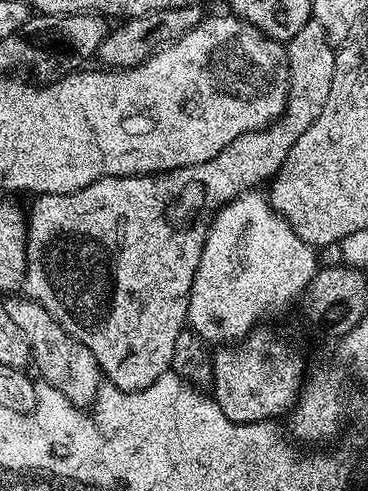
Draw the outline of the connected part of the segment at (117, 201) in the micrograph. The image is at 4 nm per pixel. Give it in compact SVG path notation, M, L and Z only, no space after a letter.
M312 19L295 34L295 38L287 41L287 51L289 53L289 104L285 107L285 112L281 115L276 124L260 131L248 132L235 142L231 142L215 158L211 158L202 164L196 164L184 170L174 170L171 172L158 172L152 176L102 176L100 180L91 182L74 192L59 194L58 196L38 195L33 204L33 217L30 215L27 220L27 245L25 247L25 259L27 267L25 269L25 279L27 281L28 295L36 300L42 308L46 308L52 314L53 319L73 337L79 344L84 344L85 348L91 352L101 370L101 375L112 387L118 388L120 392L138 392L147 386L154 384L156 380L165 372L170 371L172 355L175 353L175 342L183 327L189 312L189 291L193 288L195 270L201 261L201 255L205 249L205 239L209 233L209 225L213 223L220 208L242 196L245 192L256 189L261 183L272 181L277 175L277 171L283 166L291 146L323 114L323 104L327 102L327 94L331 94L331 80L335 78L335 51L334 41L319 26L317 21Z

